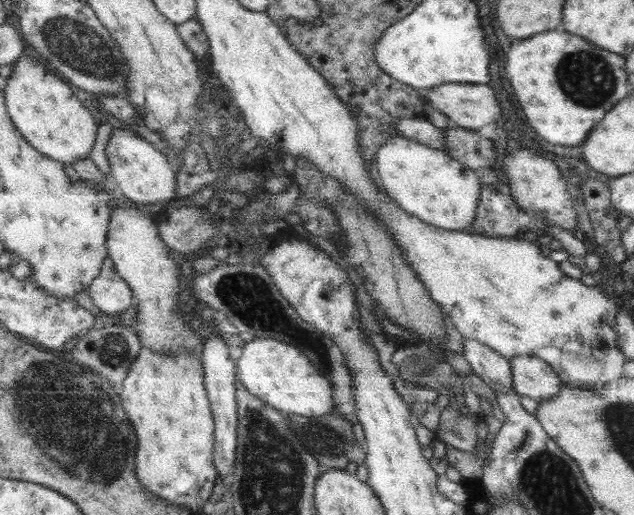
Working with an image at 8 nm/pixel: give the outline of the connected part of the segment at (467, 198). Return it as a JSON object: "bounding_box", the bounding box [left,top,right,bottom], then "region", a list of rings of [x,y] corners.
{"bounding_box":[375,135,481,231],"region":[[[396,135],[377,153],[375,171],[387,193],[406,213],[420,218],[420,221],[447,230],[465,231],[471,227],[479,204],[481,178],[473,169],[456,161],[444,150],[422,146],[412,138]]]}

